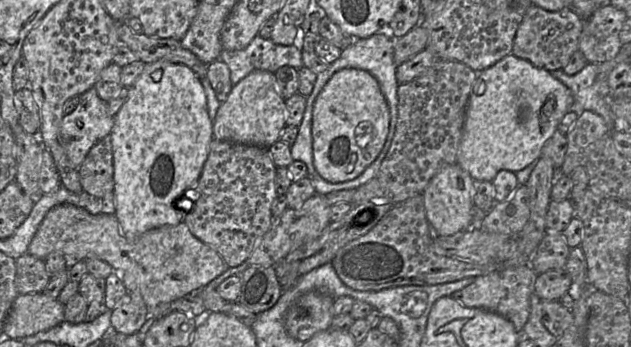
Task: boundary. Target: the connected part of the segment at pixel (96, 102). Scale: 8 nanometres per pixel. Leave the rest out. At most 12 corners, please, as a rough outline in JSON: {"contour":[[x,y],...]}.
{"contour":[[95,87],[63,116],[61,144],[79,168],[111,134],[114,117]]}

